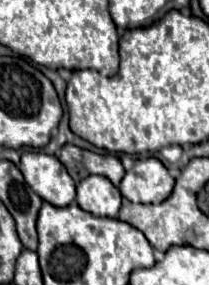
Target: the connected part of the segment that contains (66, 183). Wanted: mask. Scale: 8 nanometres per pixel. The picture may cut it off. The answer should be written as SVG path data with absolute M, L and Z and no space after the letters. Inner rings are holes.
M23 153L19 165L27 185L47 203L67 207L75 201L75 183L55 155Z

